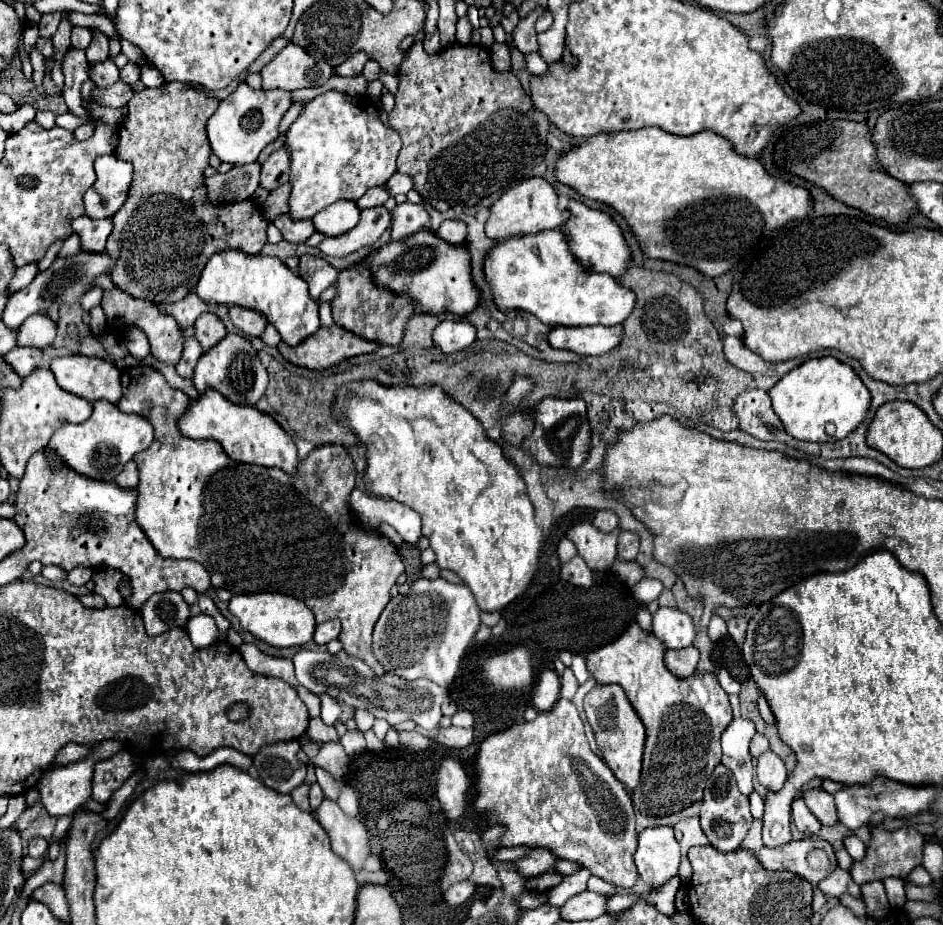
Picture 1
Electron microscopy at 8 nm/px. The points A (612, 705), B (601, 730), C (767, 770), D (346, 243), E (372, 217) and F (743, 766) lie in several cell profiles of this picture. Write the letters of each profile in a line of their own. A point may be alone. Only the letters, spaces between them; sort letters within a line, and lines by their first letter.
A B
C
D E
F

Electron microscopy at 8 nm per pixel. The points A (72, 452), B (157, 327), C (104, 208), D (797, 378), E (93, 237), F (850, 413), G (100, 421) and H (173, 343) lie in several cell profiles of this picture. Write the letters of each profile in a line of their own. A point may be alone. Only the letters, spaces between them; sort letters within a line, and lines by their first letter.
A G
B H
C
D F
E

